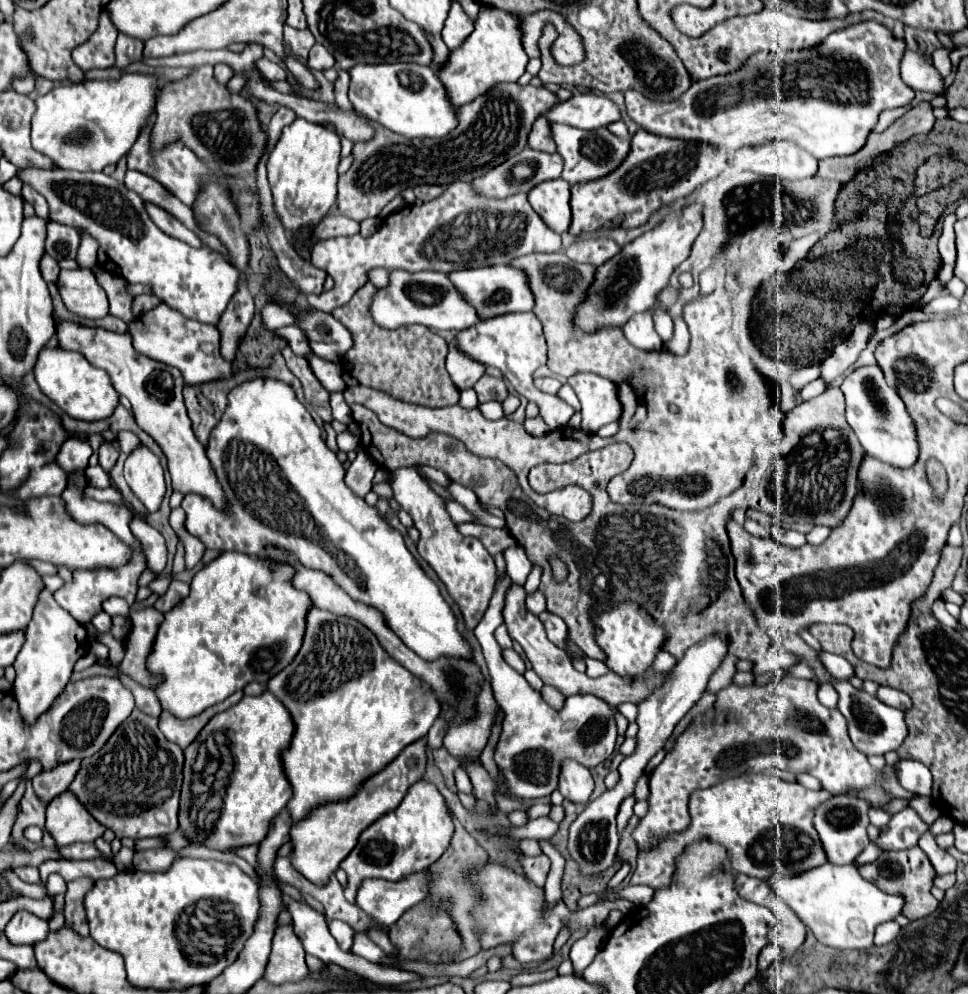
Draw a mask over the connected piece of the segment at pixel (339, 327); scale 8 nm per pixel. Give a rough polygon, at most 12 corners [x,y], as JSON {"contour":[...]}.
{"contour":[[306,310],[300,328],[314,354],[338,362],[352,334],[332,314]]}

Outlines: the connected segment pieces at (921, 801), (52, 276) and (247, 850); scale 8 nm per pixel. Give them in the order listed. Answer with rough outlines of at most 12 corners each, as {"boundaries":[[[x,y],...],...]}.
{"boundaries":[[[914,796],[910,806],[932,824],[940,816],[930,796]],[[44,252],[40,270],[46,282],[56,282],[58,262]],[[258,845],[236,848],[234,852],[251,866],[258,864]]]}

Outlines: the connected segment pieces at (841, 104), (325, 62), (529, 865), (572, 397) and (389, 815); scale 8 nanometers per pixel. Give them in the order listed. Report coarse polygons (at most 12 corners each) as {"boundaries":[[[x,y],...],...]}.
{"boundaries":[[[860,22],[756,52],[674,102],[628,90],[650,134],[716,146],[864,146],[908,106],[904,40]],[[314,44],[308,56],[310,68],[332,68],[334,56],[322,44]],[[518,854],[524,874],[544,886],[550,860],[548,856],[528,858]],[[570,384],[558,391],[557,395],[569,403],[576,412],[581,410],[580,400]],[[418,780],[342,860],[350,904],[364,878],[400,880],[446,852],[454,820]]]}

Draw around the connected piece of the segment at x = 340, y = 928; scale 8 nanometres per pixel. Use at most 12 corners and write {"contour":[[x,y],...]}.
{"contour":[[332,920],[330,932],[344,952],[352,948],[352,930],[340,920]]}

